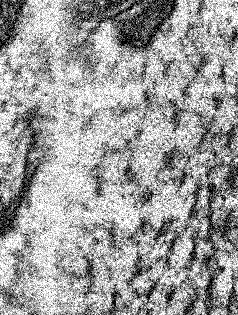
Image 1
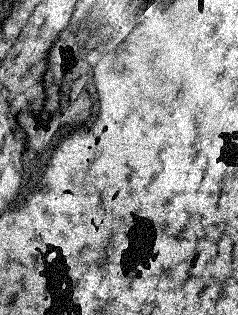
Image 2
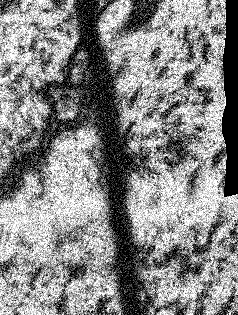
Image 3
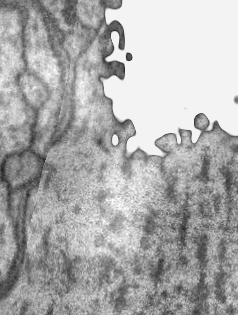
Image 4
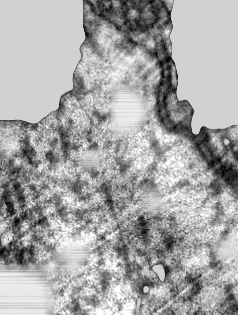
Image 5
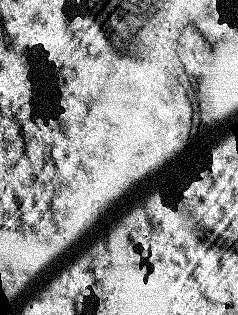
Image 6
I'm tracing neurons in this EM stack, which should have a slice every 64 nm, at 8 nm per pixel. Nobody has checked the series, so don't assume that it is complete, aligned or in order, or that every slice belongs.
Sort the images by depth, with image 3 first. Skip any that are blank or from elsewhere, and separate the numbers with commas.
3, 5, 2, 1, 6, 4

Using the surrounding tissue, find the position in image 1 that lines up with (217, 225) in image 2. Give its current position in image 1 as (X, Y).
(198, 207)

